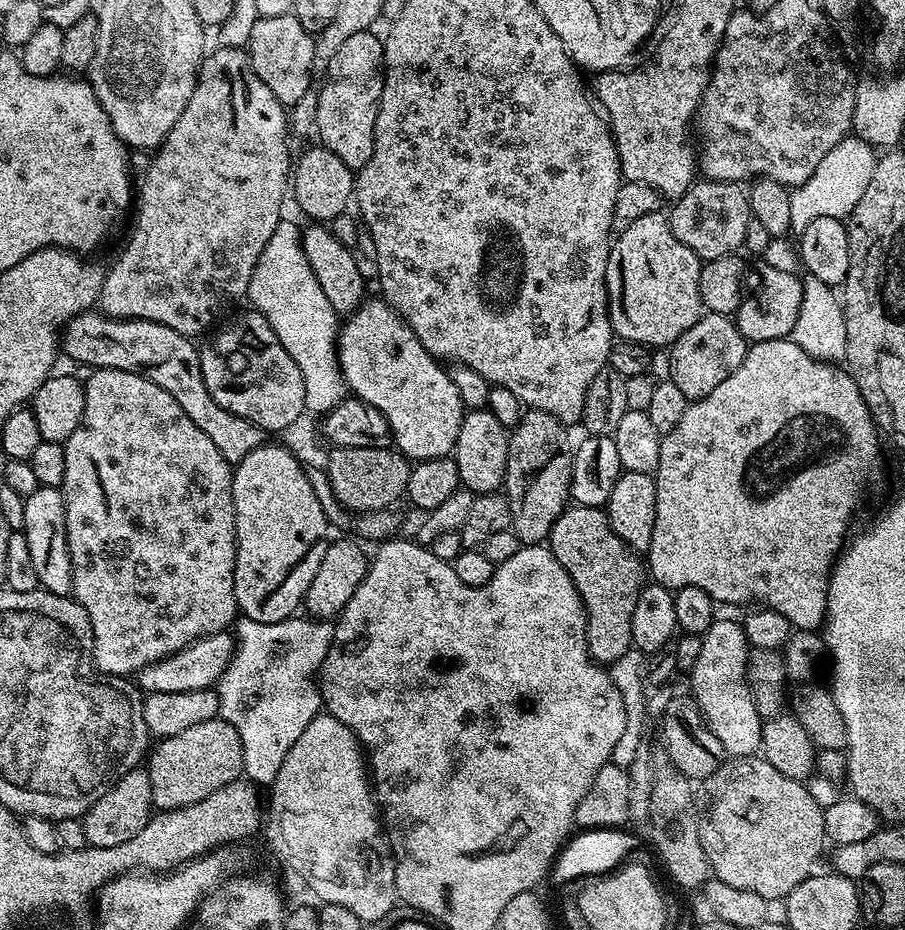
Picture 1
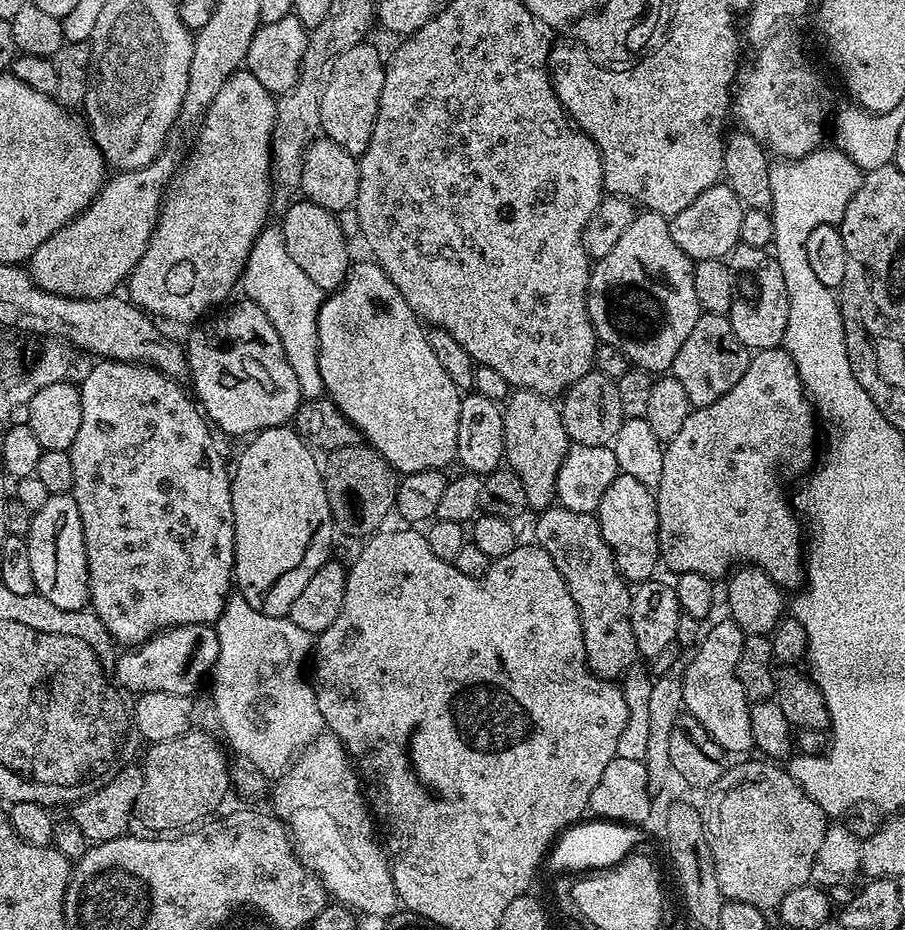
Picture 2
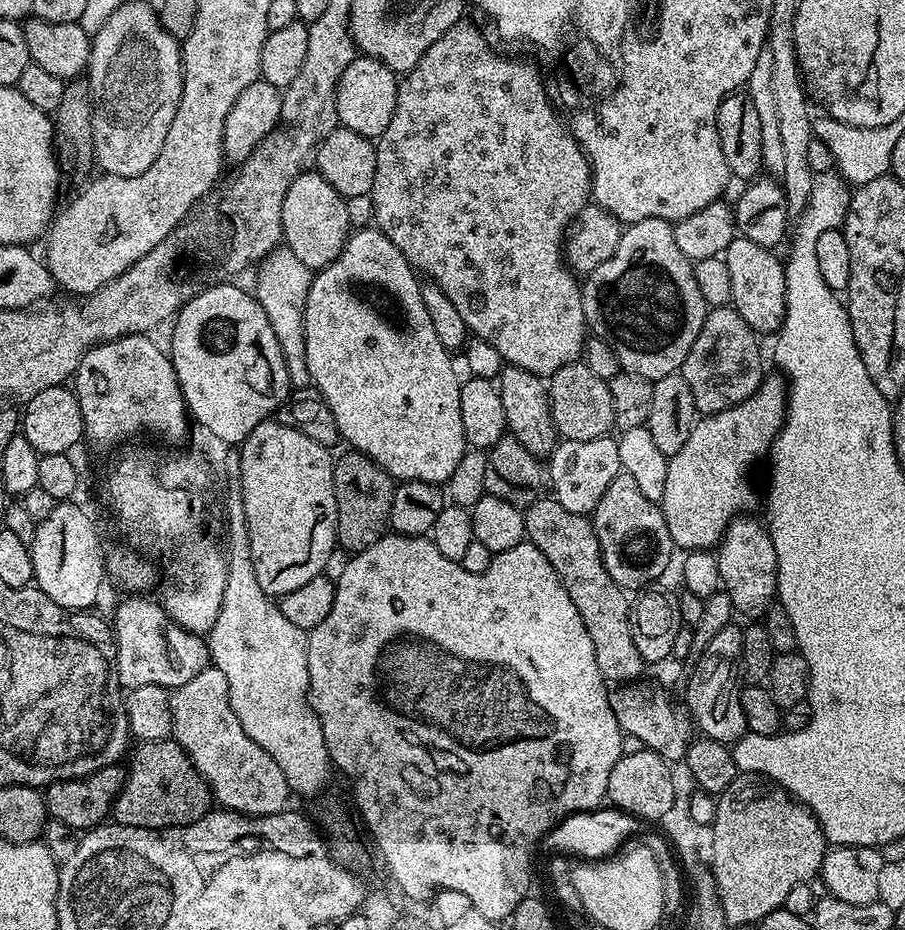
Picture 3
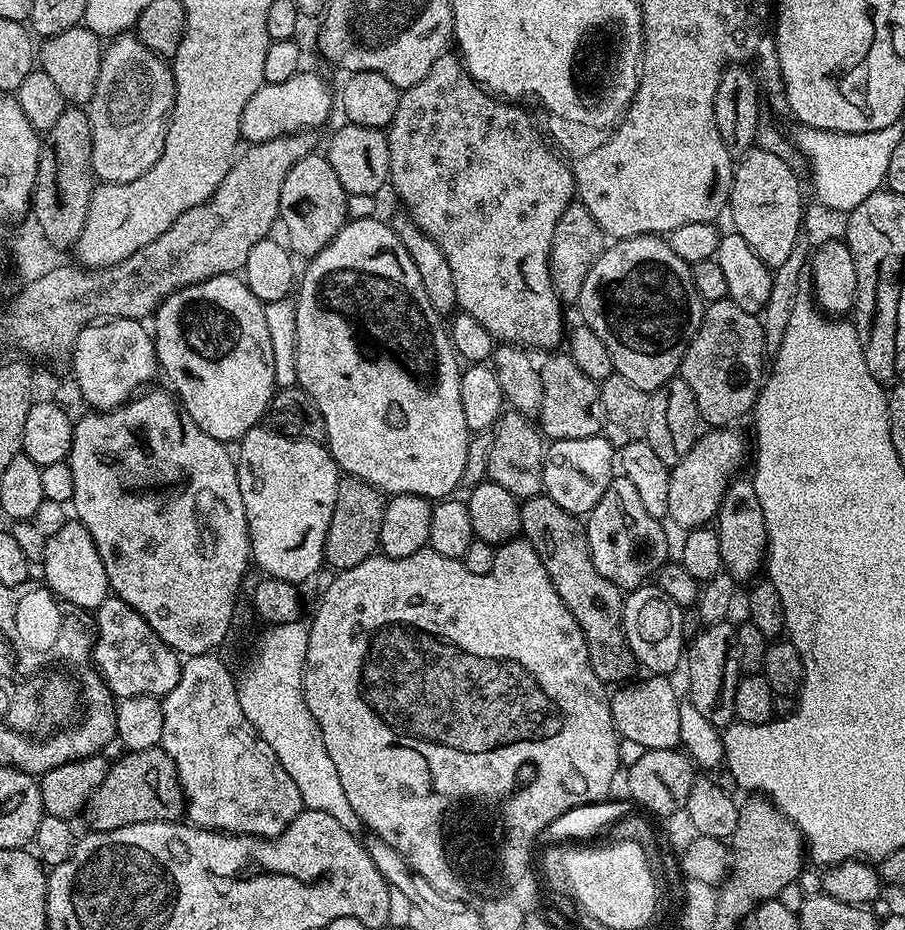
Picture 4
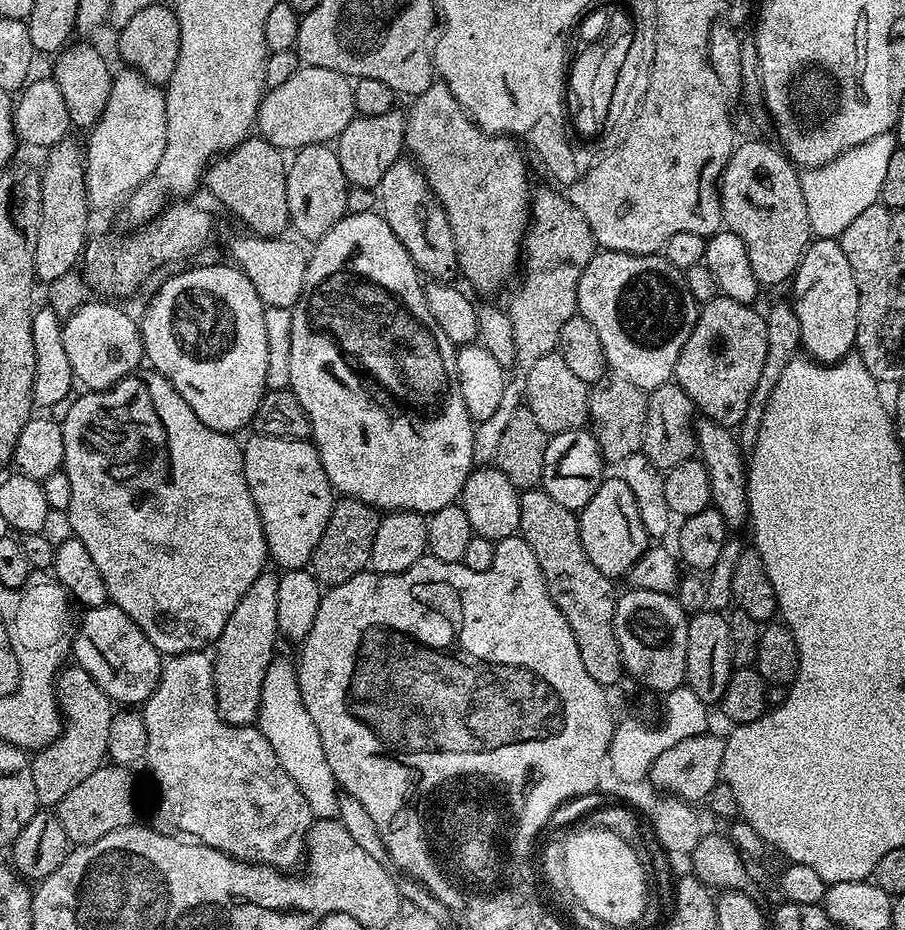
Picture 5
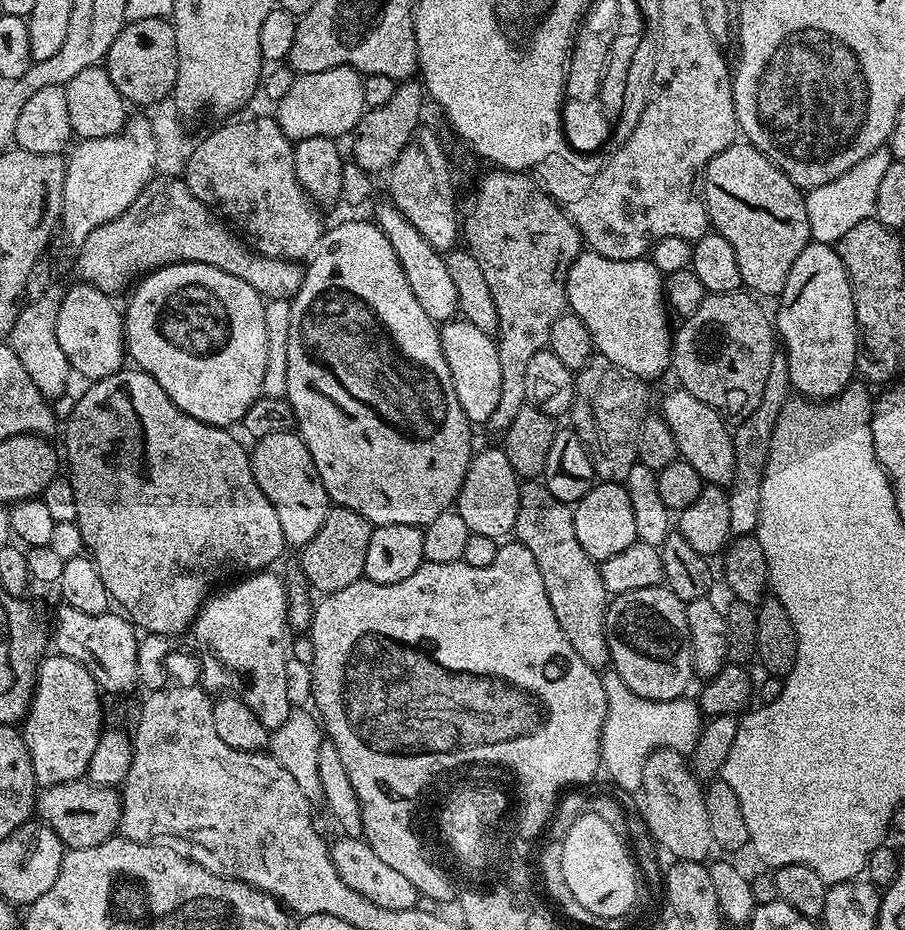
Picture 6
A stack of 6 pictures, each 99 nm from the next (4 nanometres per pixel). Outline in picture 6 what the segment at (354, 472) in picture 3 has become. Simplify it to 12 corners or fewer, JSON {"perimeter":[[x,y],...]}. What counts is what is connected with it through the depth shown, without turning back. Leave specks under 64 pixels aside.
{"perimeter":[[329,507],[299,549],[309,589],[346,590],[362,579],[373,525]]}

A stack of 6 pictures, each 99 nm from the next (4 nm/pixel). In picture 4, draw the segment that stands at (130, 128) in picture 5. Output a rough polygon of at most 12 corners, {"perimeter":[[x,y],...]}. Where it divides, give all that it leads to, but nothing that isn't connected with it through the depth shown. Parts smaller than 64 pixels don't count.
{"perimeter":[[135,34],[103,49],[86,106],[92,170],[130,182],[162,154],[169,61]]}

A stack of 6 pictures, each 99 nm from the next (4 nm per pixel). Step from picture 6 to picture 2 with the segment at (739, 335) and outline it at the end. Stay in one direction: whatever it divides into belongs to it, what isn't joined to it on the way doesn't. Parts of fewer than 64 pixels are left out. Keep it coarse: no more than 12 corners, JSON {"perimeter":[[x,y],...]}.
{"perimeter":[[701,314],[670,372],[701,408],[746,374],[727,315]]}

